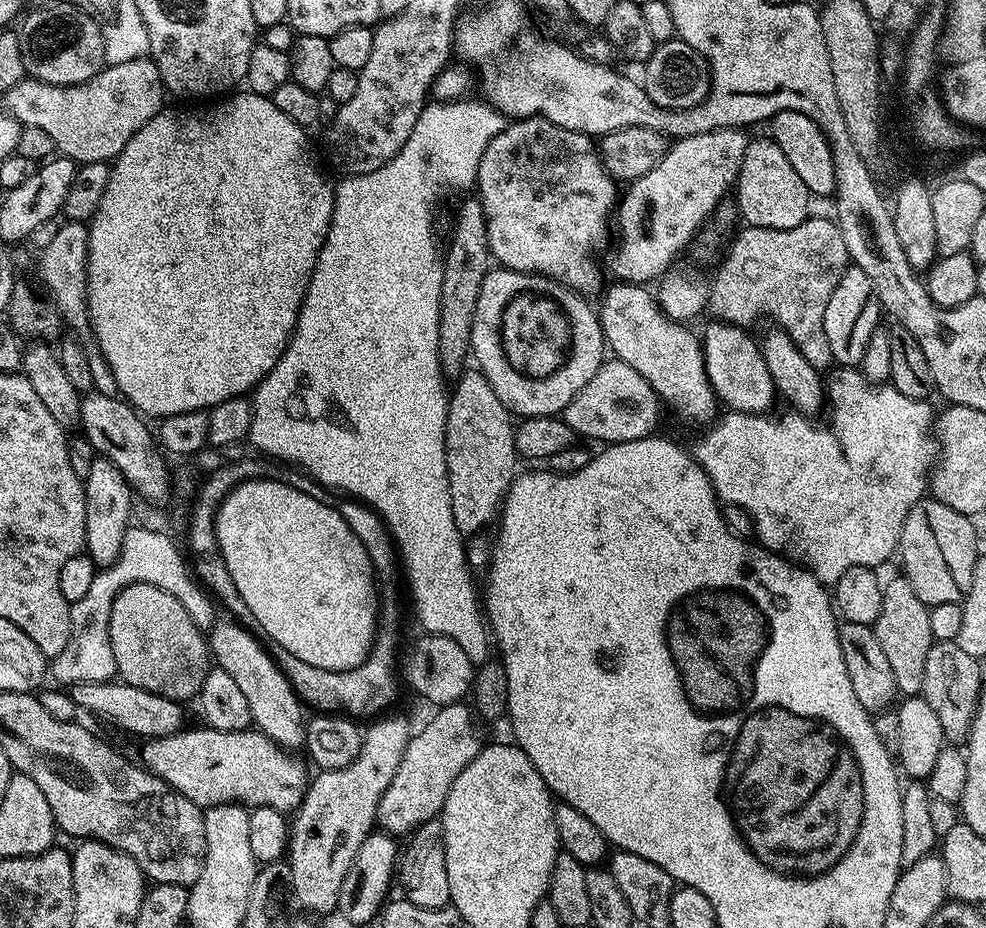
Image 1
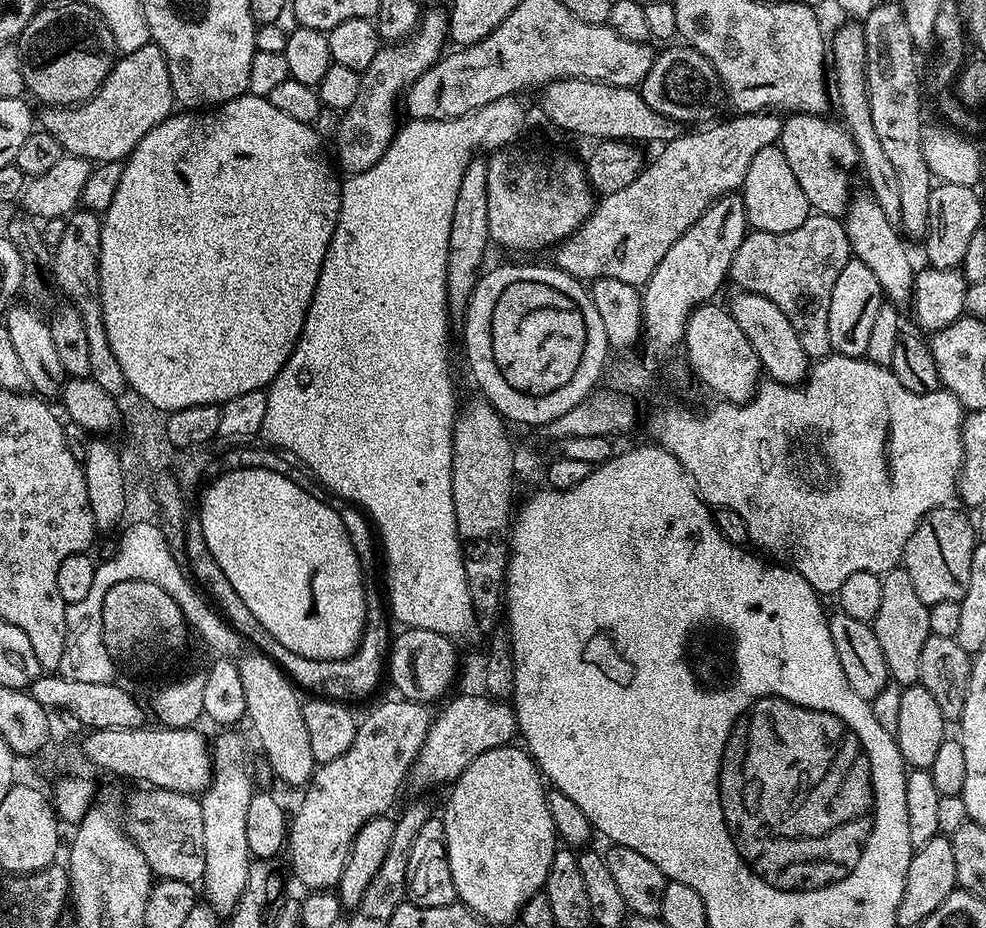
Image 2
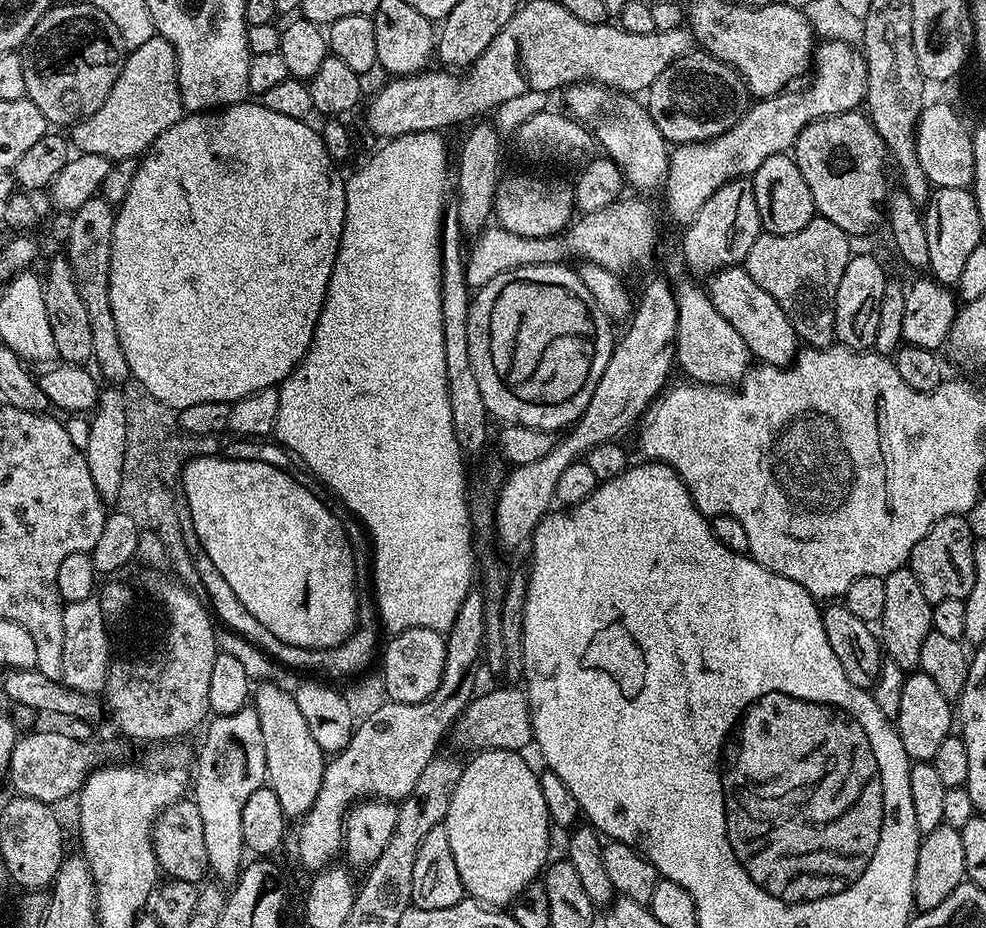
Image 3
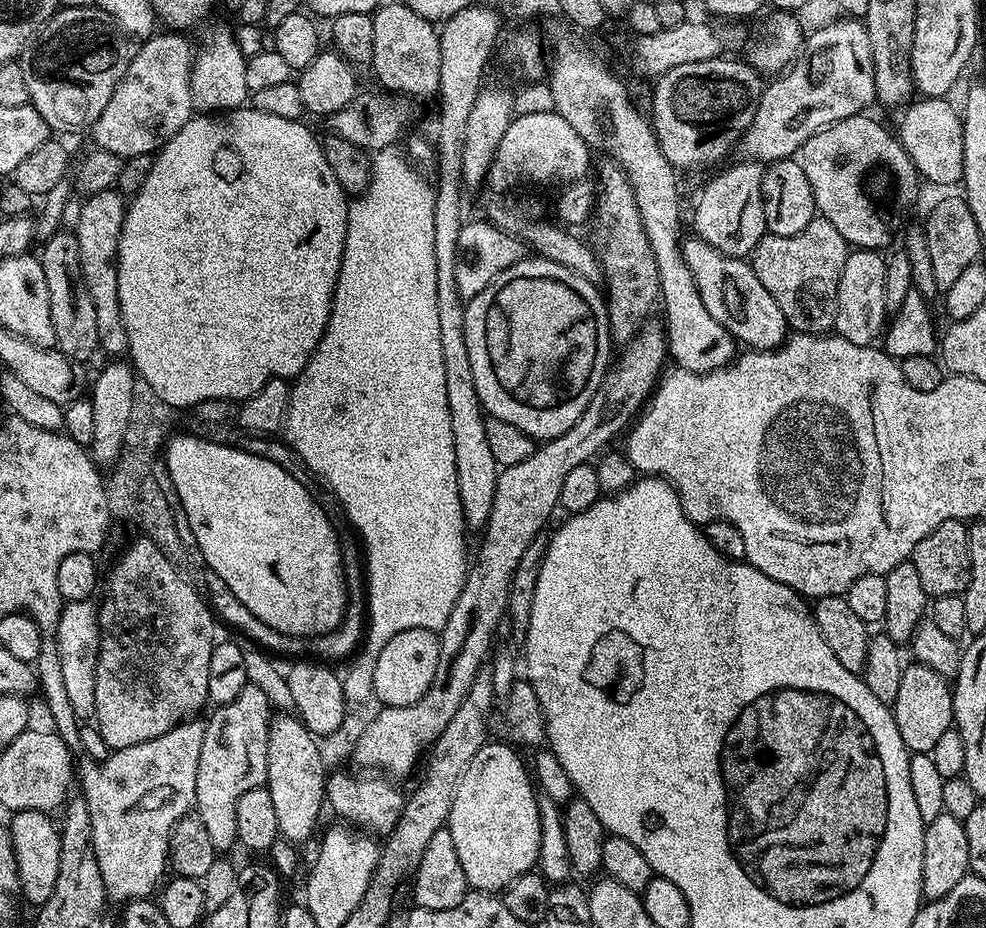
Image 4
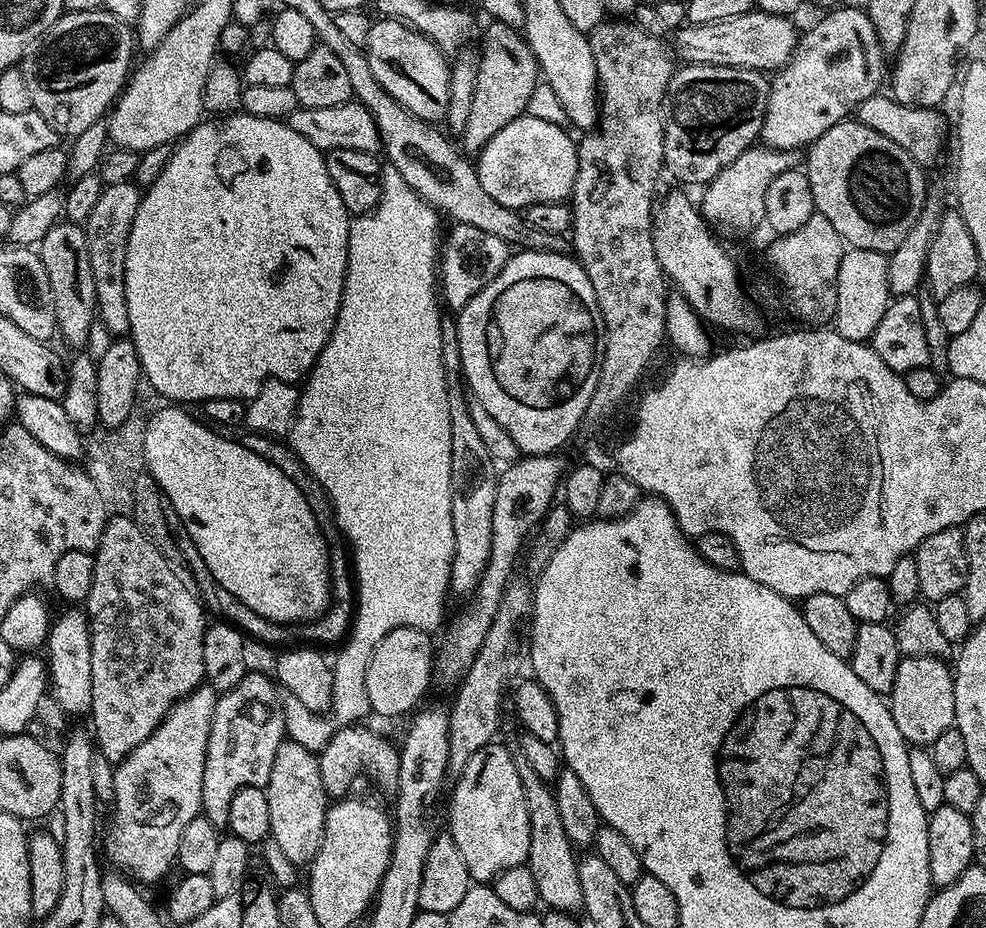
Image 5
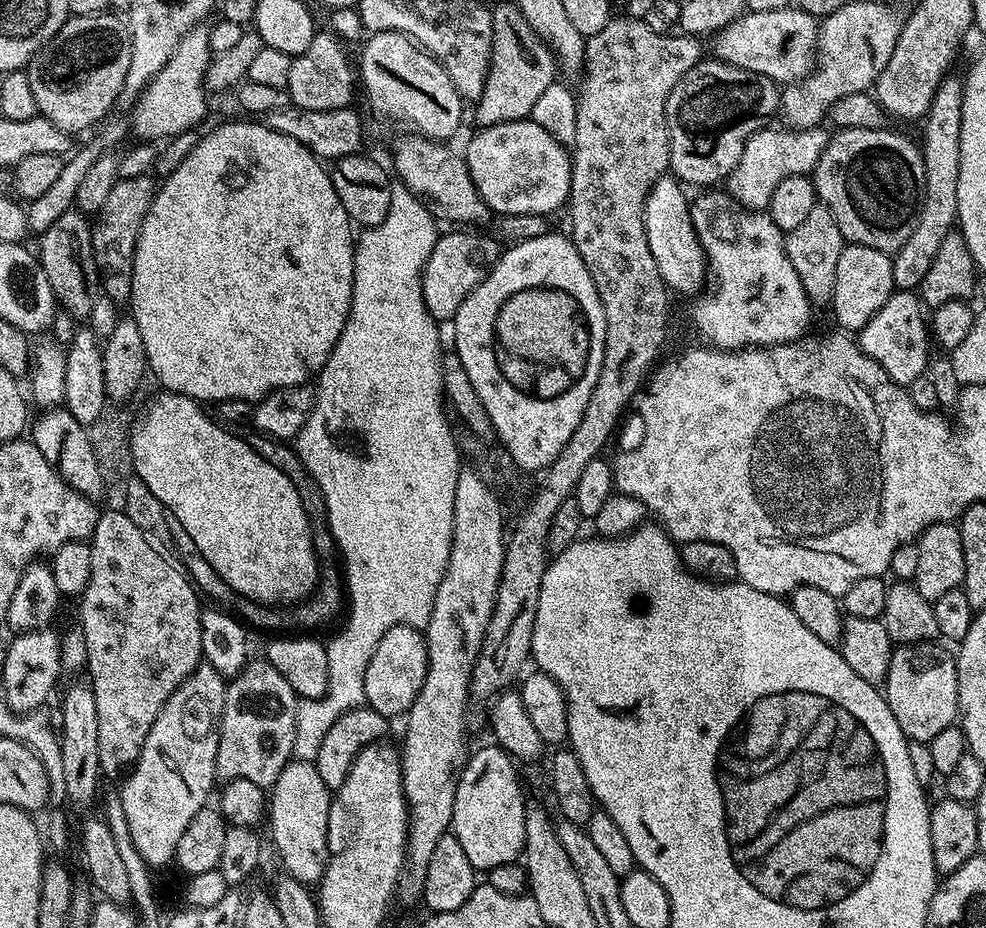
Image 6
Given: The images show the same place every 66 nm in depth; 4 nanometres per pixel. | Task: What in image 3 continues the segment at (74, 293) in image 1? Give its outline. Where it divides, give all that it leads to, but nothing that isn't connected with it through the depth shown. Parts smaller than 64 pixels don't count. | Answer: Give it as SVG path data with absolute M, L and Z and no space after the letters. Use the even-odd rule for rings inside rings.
M97 195L90 198L90 202L78 206L78 210L72 213L70 222L70 238L66 245L66 255L74 282L78 286L78 294L82 294L82 302L86 302L86 310L90 310L90 330L94 330L94 350L92 360L96 364L95 371L108 379L107 383L112 386L124 386L128 384L132 371L130 362L126 362L126 353L122 351L122 341L118 338L118 326L114 326L114 313L110 310L110 246L112 245L112 235L114 234L114 222L116 221L116 208L104 200L104 197Z

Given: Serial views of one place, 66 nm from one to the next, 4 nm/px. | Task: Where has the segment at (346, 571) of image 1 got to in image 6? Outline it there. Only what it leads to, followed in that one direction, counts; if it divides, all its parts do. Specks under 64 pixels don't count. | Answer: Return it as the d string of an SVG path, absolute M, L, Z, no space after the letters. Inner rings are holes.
M164 390L153 395L147 402L149 402L148 409L140 417L136 416L134 423L131 425L134 470L137 477L150 488L151 494L154 494L162 506L170 512L181 533L192 539L192 544L200 551L201 558L220 575L220 580L226 587L233 588L237 592L237 597L245 600L255 600L258 604L273 606L287 606L307 600L313 592L317 591L320 578L320 562L312 545L310 522L306 518L302 498L298 498L298 490L294 490L294 482L290 482L290 478L286 478L286 474L282 474L282 470L278 470L278 466L270 466L270 462L266 462L266 458L262 458L262 454L258 454L248 445L247 439L235 437L234 434L230 434L222 428L211 415L208 417L200 409L203 407L190 397L179 392Z

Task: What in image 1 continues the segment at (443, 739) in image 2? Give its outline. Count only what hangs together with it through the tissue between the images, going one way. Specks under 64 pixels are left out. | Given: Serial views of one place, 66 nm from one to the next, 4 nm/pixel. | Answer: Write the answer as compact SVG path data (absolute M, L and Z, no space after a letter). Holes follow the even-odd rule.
M464 702L443 705L437 711L440 713L417 736L415 733L409 739L408 749L402 754L402 762L390 786L386 786L376 811L376 824L383 831L400 838L403 832L411 834L421 824L439 817L446 794L450 794L450 786L454 786L454 778L466 770L482 747L480 732L476 729L477 717L466 705Z

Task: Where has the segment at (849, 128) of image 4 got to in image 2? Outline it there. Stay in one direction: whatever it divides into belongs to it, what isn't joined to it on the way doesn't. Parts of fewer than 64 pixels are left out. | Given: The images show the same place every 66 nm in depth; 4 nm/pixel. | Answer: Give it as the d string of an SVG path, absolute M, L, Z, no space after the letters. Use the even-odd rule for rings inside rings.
M798 112L787 117L780 126L778 146L802 186L809 205L819 215L843 217L853 199L852 171L857 171L860 163L859 150L855 148L854 138L843 123L828 120L827 115L811 116L808 112Z

